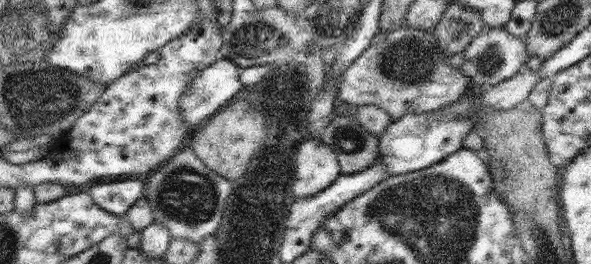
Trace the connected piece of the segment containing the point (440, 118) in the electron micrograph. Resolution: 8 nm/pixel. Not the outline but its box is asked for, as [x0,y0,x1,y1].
[378,112,472,176]

